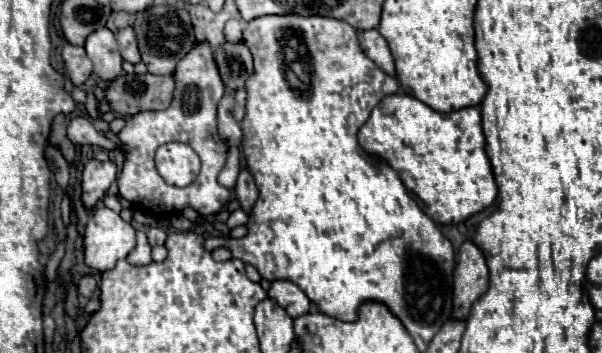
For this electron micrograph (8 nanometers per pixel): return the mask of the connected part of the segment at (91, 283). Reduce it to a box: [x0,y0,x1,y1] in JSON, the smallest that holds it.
[77,276,97,296]

